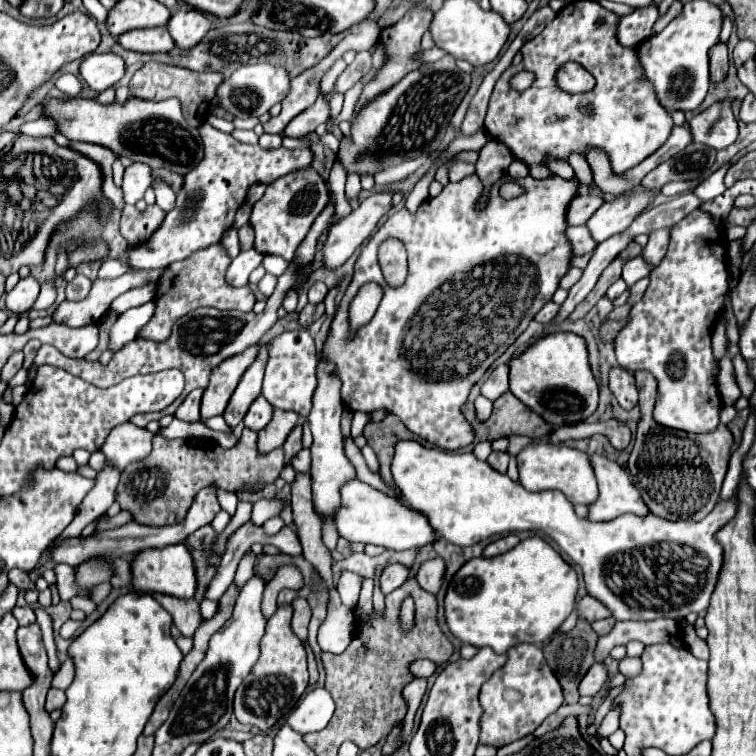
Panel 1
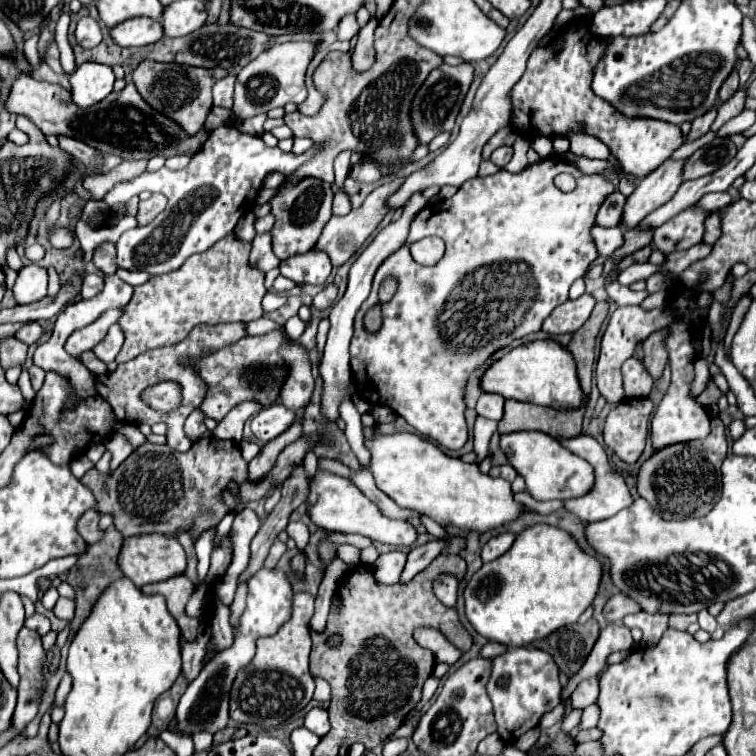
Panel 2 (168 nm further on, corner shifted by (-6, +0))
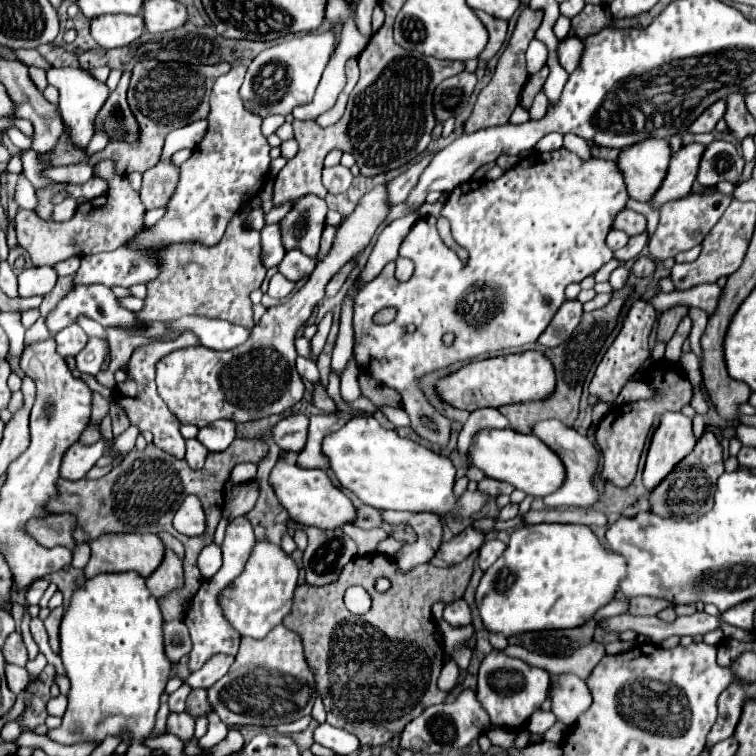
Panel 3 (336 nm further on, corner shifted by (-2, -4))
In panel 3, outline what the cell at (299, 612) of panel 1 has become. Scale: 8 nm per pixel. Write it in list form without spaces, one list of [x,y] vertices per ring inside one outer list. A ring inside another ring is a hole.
[[[478,552],[470,554],[464,562],[448,566],[448,568],[436,568],[432,564],[420,564],[406,574],[402,574],[388,556],[382,556],[382,554],[370,554],[370,556],[360,556],[360,558],[356,556],[354,560],[350,560],[350,564],[346,564],[346,568],[340,572],[336,582],[326,584],[326,586],[302,584],[296,588],[294,606],[292,606],[292,612],[284,618],[284,626],[288,628],[288,624],[292,624],[292,630],[296,630],[302,636],[306,660],[314,668],[316,684],[318,684],[318,690],[322,692],[322,702],[324,702],[324,708],[328,714],[326,722],[330,726],[342,728],[342,730],[358,736],[360,744],[384,746],[386,742],[392,740],[392,736],[400,734],[410,720],[420,716],[424,708],[444,702],[446,692],[438,690],[438,686],[436,686],[438,674],[440,674],[442,664],[444,664],[444,650],[434,636],[432,604],[438,600],[450,602],[450,600],[462,598],[462,594],[470,582],[476,556],[478,556]],[[380,576],[384,576],[392,582],[390,590],[386,590],[386,592],[376,590],[374,584]],[[356,584],[366,588],[366,592],[372,596],[372,608],[364,616],[356,616],[356,614],[348,612],[348,608],[344,606],[346,588],[356,586]],[[334,668],[378,668],[380,674],[382,674],[382,670],[386,672],[386,680],[382,684],[380,678],[366,678],[366,682],[356,684],[354,680],[340,676],[338,684],[342,688],[338,684],[330,686],[328,674]]]

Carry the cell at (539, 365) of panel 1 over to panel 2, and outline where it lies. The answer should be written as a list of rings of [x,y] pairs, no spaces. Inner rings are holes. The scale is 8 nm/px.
[[[534,340],[510,350],[506,356],[492,362],[492,366],[482,374],[480,388],[488,394],[500,394],[520,402],[550,406],[554,410],[578,408],[578,404],[584,402],[582,388],[578,388],[574,358],[554,340]]]

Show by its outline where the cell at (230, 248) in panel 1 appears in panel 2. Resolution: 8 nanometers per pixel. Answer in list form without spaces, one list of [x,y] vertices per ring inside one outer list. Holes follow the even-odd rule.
[[[248,212],[246,216],[242,216],[242,220],[238,222],[238,228],[234,230],[238,238],[250,242],[254,236],[256,236],[256,230],[254,230],[254,222],[256,222],[256,214],[254,212]]]

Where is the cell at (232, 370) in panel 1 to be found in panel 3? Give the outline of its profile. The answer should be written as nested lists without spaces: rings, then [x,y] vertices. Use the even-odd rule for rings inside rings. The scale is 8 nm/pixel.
[[[374,186],[358,202],[356,210],[342,222],[330,254],[318,262],[308,282],[280,306],[268,308],[254,326],[246,344],[226,352],[214,352],[202,346],[180,348],[156,364],[158,394],[182,424],[196,424],[202,428],[220,418],[230,418],[234,422],[260,420],[292,408],[302,398],[304,384],[296,370],[296,330],[308,320],[312,308],[324,298],[328,280],[372,240],[388,210],[386,188]]]

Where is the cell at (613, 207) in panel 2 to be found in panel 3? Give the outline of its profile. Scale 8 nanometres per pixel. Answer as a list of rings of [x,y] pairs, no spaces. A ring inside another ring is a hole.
[[[624,208],[622,212],[618,212],[618,216],[614,218],[614,224],[612,228],[618,228],[622,232],[626,232],[628,236],[634,236],[634,234],[640,234],[646,230],[646,218],[634,210],[628,210]]]

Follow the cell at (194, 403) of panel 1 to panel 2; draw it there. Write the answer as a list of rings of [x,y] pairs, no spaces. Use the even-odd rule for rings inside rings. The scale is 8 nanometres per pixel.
[[[194,410],[188,418],[186,418],[186,426],[184,426],[184,432],[186,432],[186,436],[192,440],[192,442],[196,442],[196,440],[200,440],[202,438],[202,434],[206,432],[206,426],[204,426],[204,416],[202,416],[202,412],[198,412],[198,410]]]

